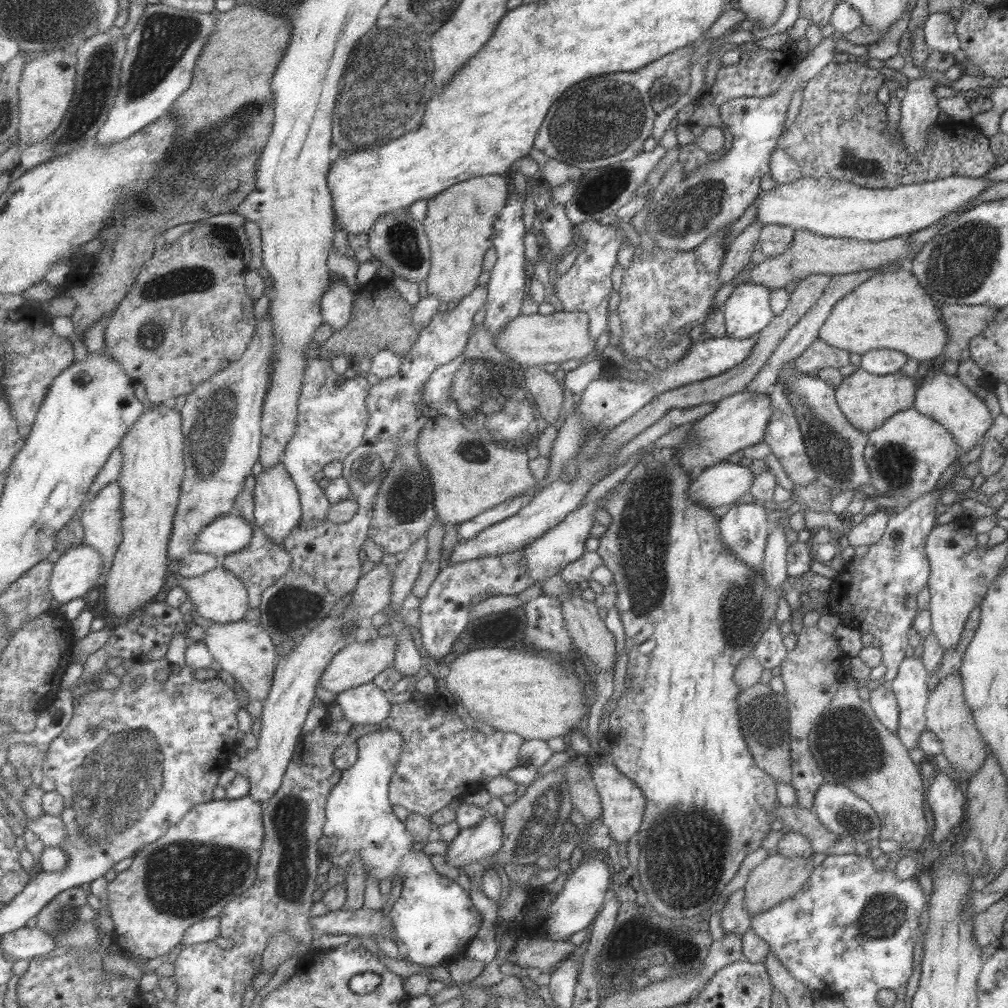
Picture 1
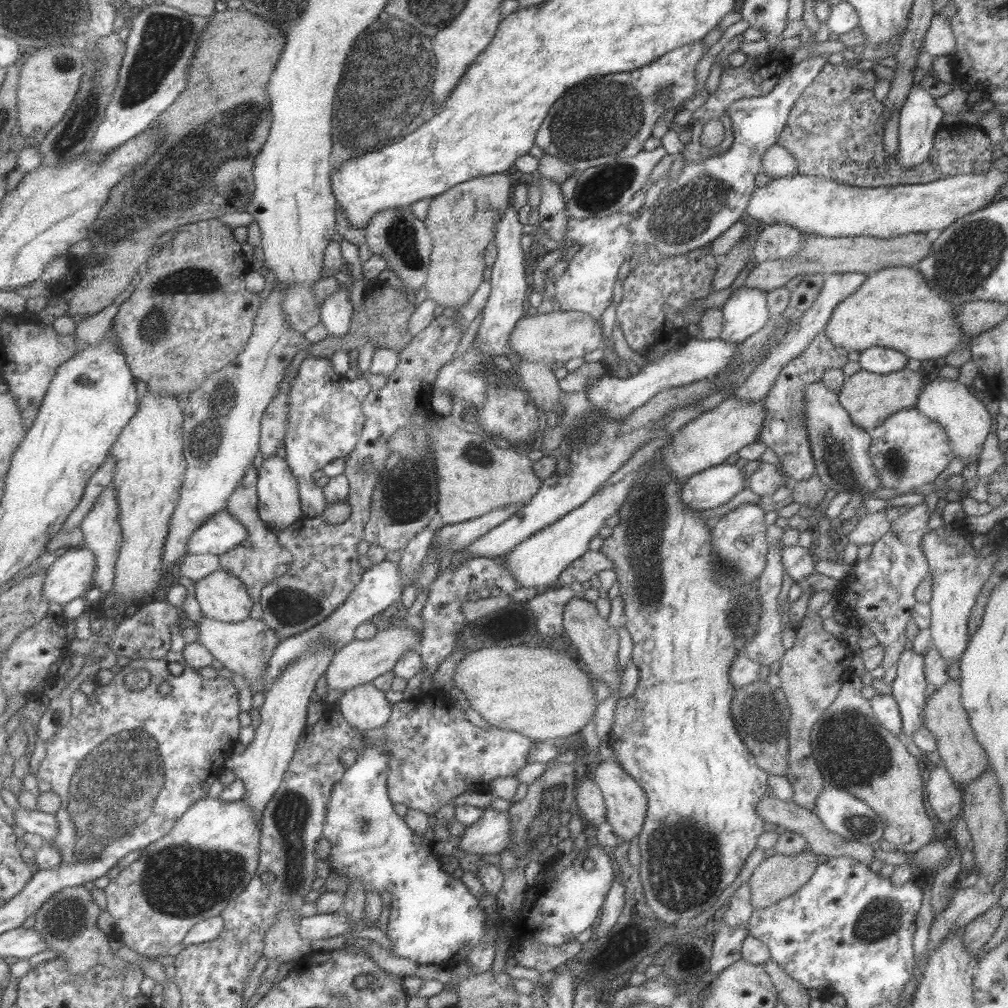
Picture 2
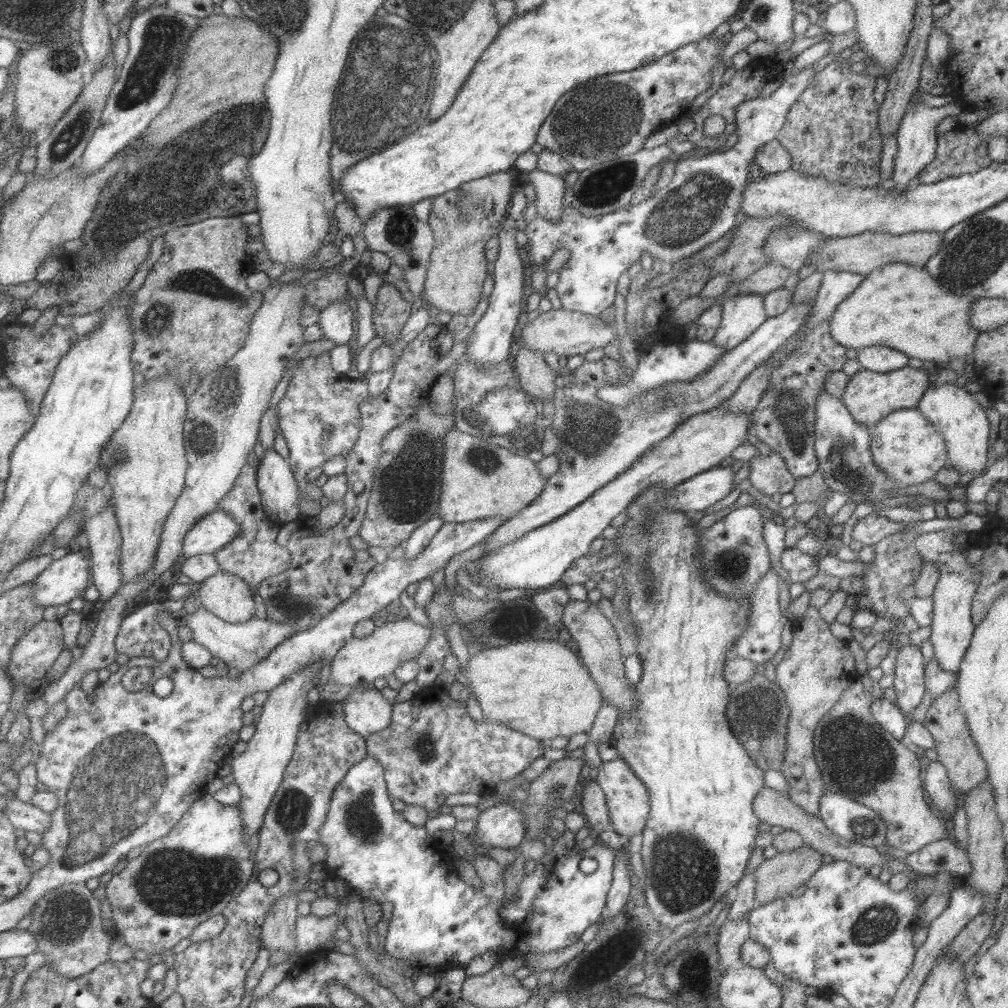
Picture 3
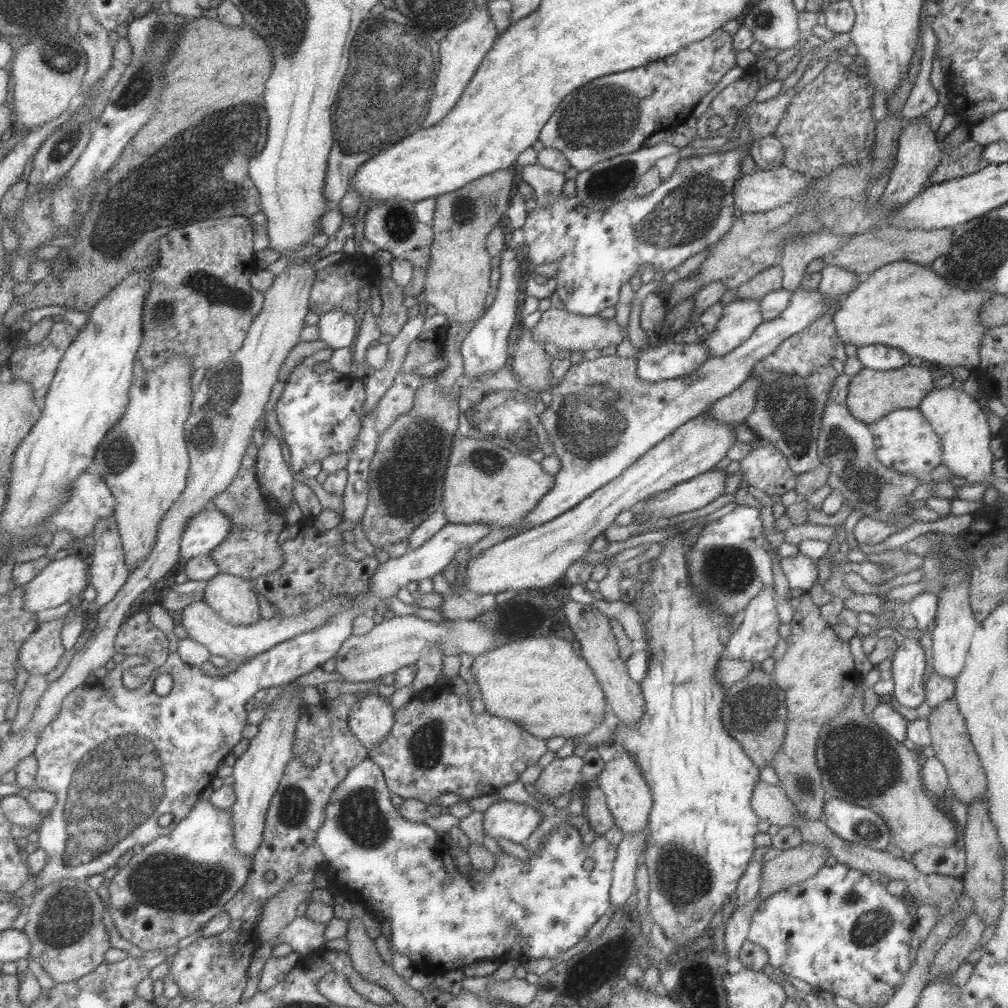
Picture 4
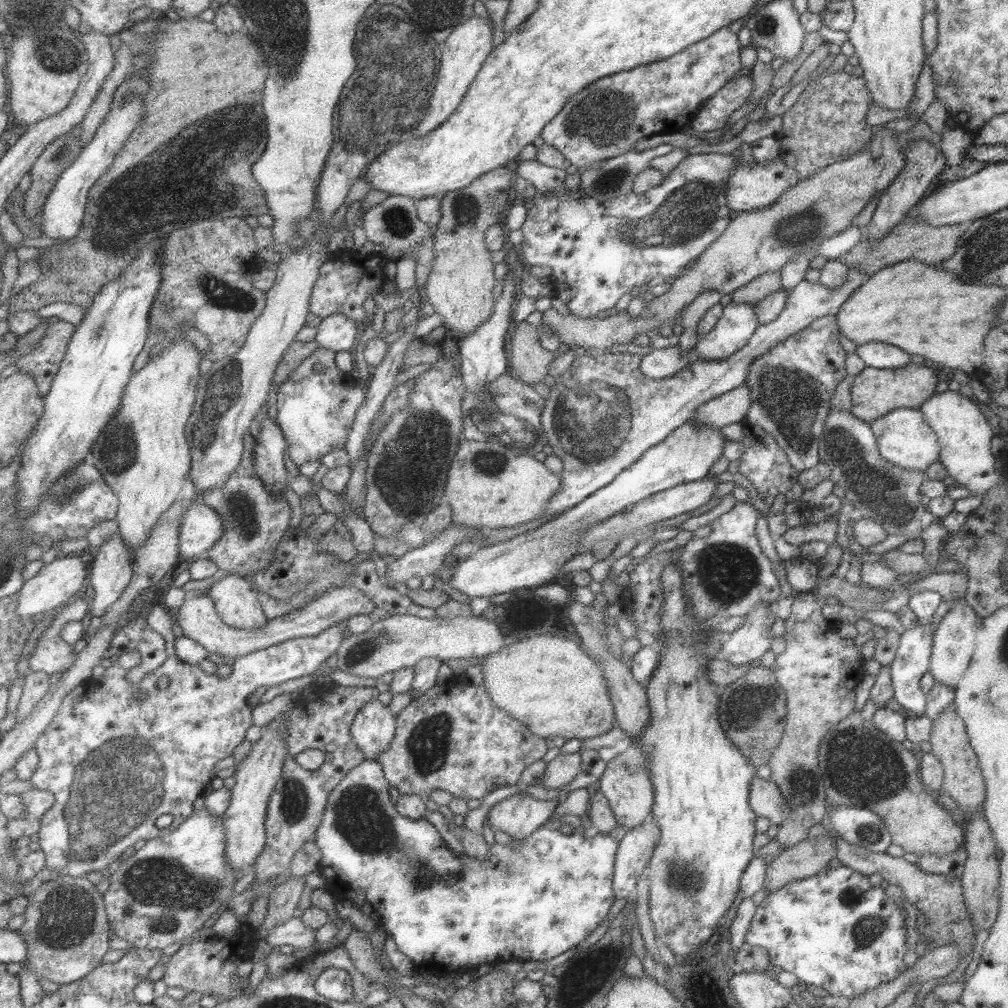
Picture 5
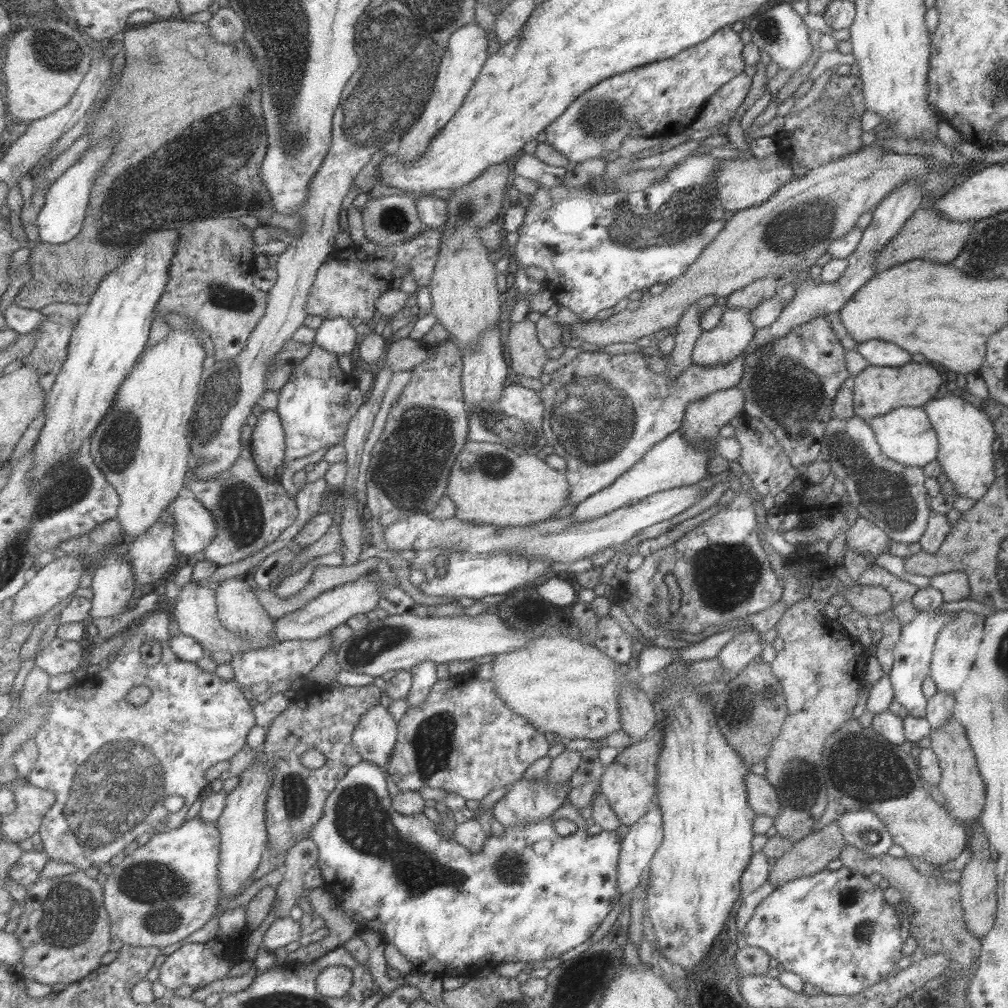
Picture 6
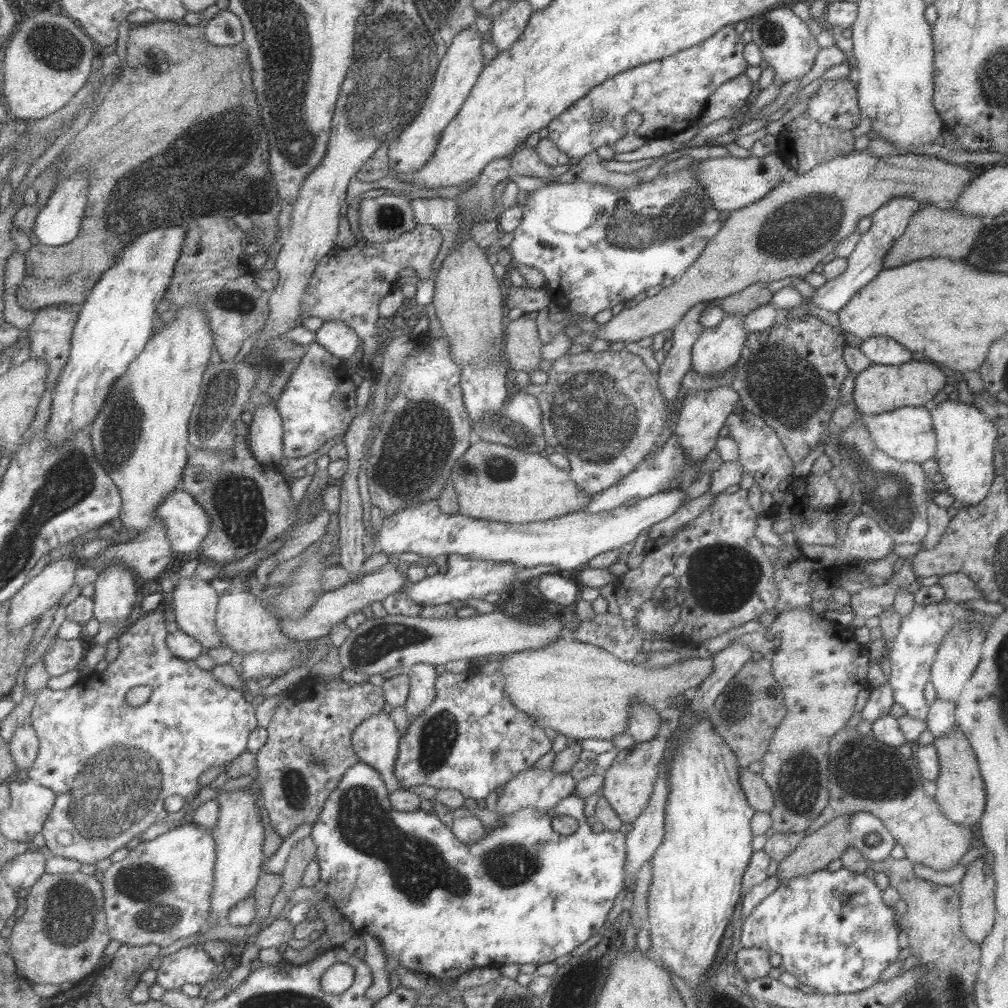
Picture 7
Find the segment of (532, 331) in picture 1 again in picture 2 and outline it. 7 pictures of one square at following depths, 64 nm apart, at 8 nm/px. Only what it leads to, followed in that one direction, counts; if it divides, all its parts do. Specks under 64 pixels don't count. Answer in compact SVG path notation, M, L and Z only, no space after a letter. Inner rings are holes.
M579 311L537 312L530 317L519 320L515 330L511 332L509 350L520 360L534 360L537 363L555 360L569 362L573 358L582 358L588 353L603 347L600 325L596 324L589 314Z

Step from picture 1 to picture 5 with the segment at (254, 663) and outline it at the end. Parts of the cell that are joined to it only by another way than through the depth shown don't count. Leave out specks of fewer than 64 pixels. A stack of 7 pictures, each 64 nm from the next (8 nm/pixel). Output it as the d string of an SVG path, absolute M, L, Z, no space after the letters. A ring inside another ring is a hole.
M337 587L331 592L323 593L313 603L307 603L301 609L297 609L287 615L275 618L263 630L239 630L226 624L217 613L215 600L211 599L209 591L191 592L186 594L181 607L175 612L177 625L180 626L184 636L192 638L202 644L210 653L227 656L231 661L240 656L247 656L257 650L269 648L274 644L285 642L289 639L307 636L319 636L329 630L331 626L339 622L348 622L349 619L359 614L370 614L379 611L378 605L373 599L367 597L363 591L355 587Z

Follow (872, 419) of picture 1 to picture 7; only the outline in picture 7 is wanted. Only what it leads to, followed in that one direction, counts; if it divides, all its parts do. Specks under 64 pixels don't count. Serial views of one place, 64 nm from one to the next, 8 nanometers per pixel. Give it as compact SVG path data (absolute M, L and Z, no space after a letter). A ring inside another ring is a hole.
M911 360L900 365L871 363L854 377L852 401L856 412L868 415L881 414L900 406L928 406L932 396L945 385L945 374L937 364L927 360Z

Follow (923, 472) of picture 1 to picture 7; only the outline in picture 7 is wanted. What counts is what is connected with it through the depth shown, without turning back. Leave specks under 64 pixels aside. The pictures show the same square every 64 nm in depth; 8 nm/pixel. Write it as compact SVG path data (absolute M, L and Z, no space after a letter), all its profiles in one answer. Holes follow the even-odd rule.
M900 406L889 412L868 415L863 423L877 448L890 458L899 462L916 462L917 464L934 458L936 434L933 430L928 406Z

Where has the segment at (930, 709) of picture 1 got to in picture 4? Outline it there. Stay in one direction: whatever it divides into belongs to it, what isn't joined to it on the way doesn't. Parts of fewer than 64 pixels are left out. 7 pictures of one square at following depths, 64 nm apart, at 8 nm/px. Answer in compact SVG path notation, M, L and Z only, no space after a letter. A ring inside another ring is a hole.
M951 696L950 698L947 698L947 700L943 700L943 702L937 704L937 706L934 706L929 711L926 721L928 722L928 731L930 732L931 737L930 747L934 750L934 757L944 766L944 769L946 770L948 778L948 794L959 800L959 802L964 805L970 805L971 801L974 801L977 797L985 794L986 774L981 766L978 754L975 752L974 746L970 741L970 736L968 735L963 715L957 708L954 696Z

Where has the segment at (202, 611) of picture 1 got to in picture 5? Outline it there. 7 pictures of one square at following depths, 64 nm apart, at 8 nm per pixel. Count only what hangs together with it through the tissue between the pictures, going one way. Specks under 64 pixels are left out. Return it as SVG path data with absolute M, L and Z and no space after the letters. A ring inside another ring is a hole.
M237 574L225 576L209 590L219 617L239 630L263 630L269 621L261 608L259 594L249 578Z

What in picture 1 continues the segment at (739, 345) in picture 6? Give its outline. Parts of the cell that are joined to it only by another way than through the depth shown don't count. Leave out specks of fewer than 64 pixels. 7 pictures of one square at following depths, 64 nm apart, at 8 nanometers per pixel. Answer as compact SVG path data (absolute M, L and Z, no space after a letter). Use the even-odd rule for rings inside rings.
M747 282L739 283L723 303L724 325L729 338L755 336L771 320L771 289Z

